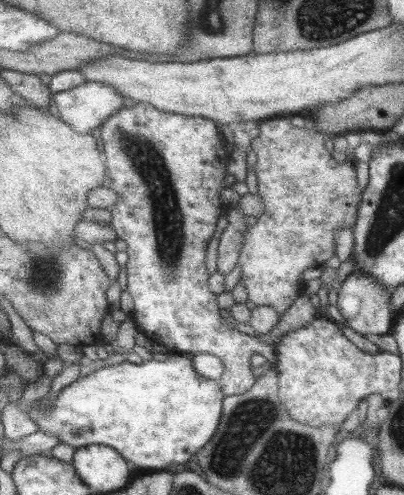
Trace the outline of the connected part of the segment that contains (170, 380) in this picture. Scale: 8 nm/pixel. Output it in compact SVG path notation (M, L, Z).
M175 353L177 357L172 356L165 361L149 360L143 364L133 364L131 362L117 363L110 366L105 366L95 370L92 373L86 374L83 377L71 377L68 385L58 392L58 395L50 402L48 413L43 413L42 410L35 405L26 408L26 413L33 419L33 424L38 426L39 431L43 431L49 436L54 436L60 440L61 444L68 444L79 449L82 446L90 444L100 444L111 446L118 454L121 454L127 462L132 462L135 468L151 469L157 471L168 470L176 464L186 464L192 455L197 454L203 448L203 445L214 435L215 429L219 424L219 419L223 410L224 394L218 381L201 376L194 367L193 361L189 358L184 358L181 353Z

